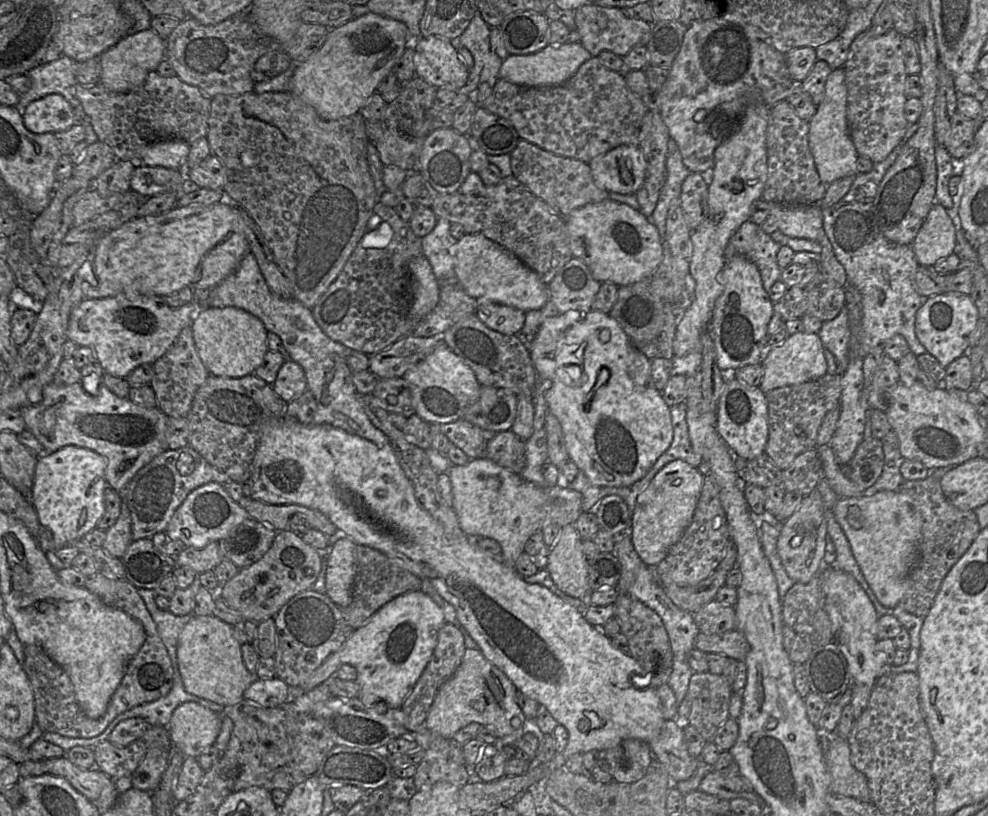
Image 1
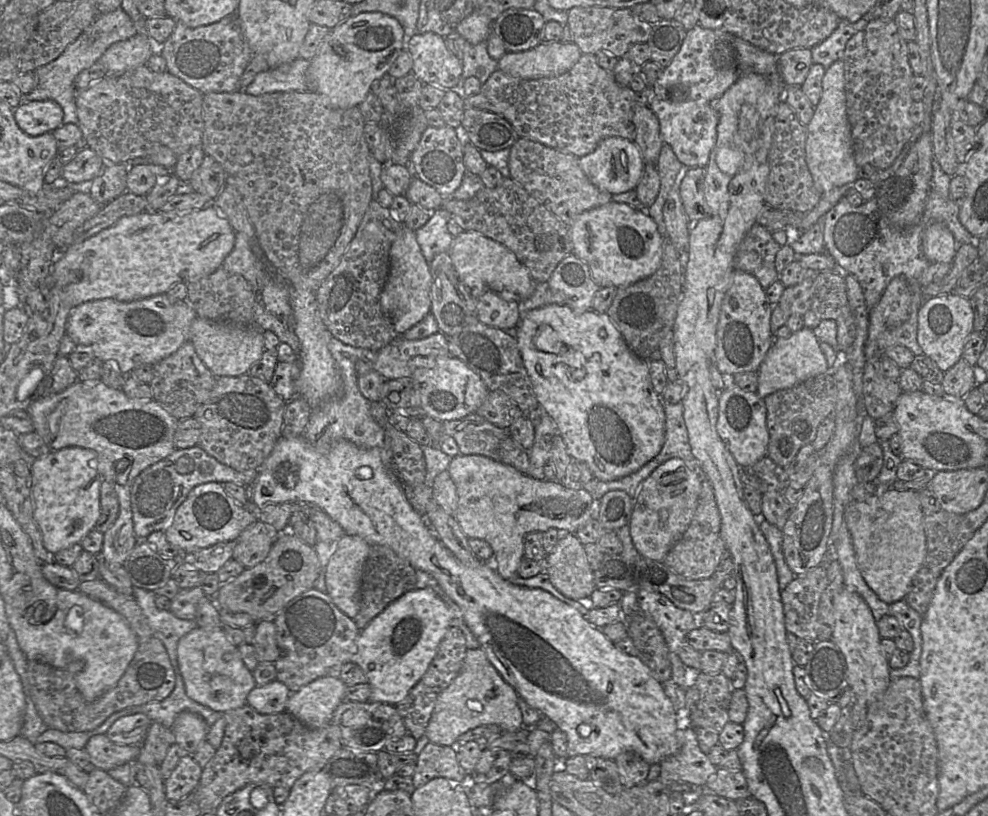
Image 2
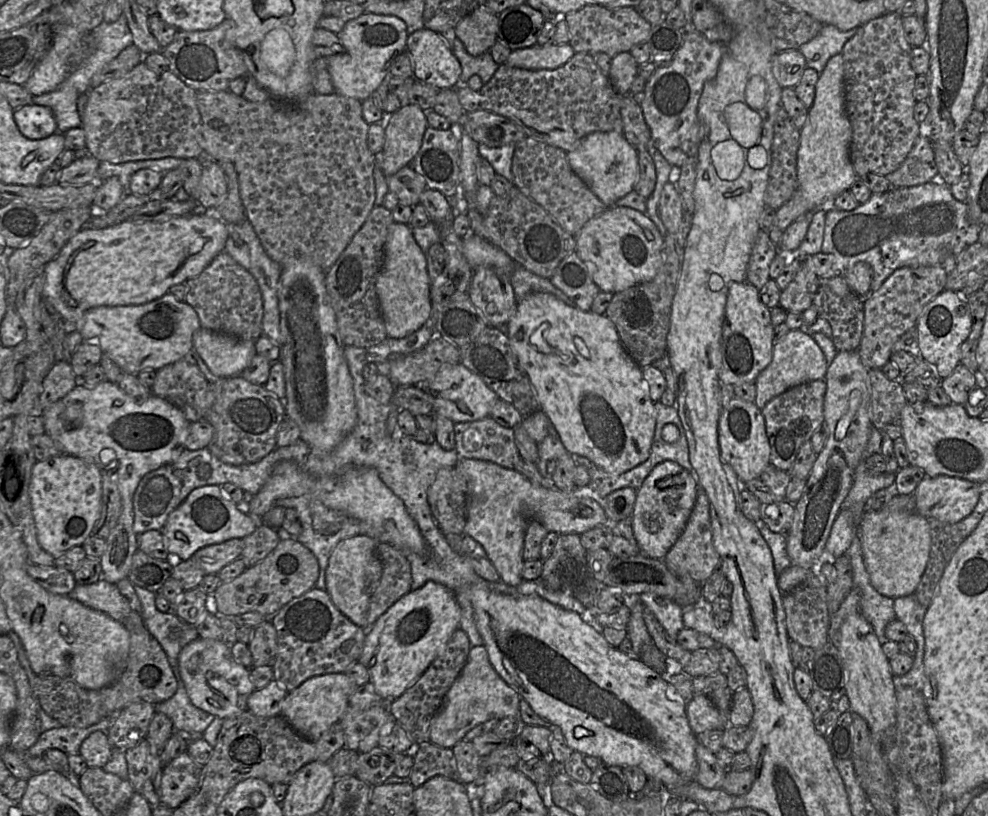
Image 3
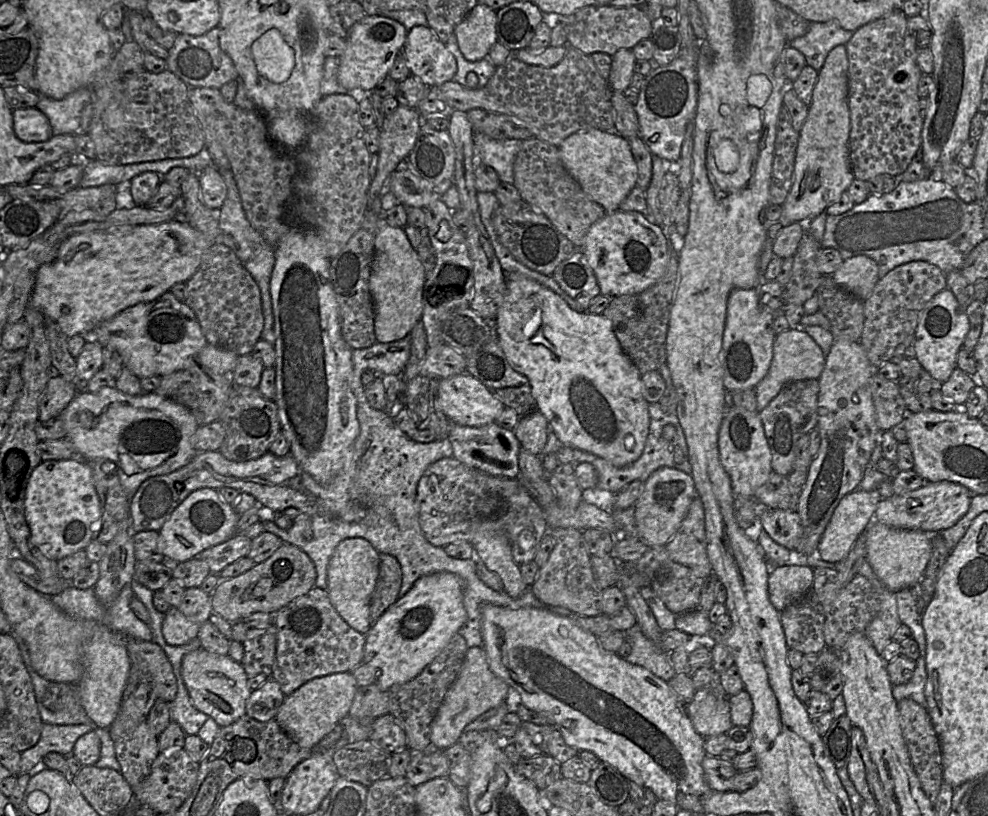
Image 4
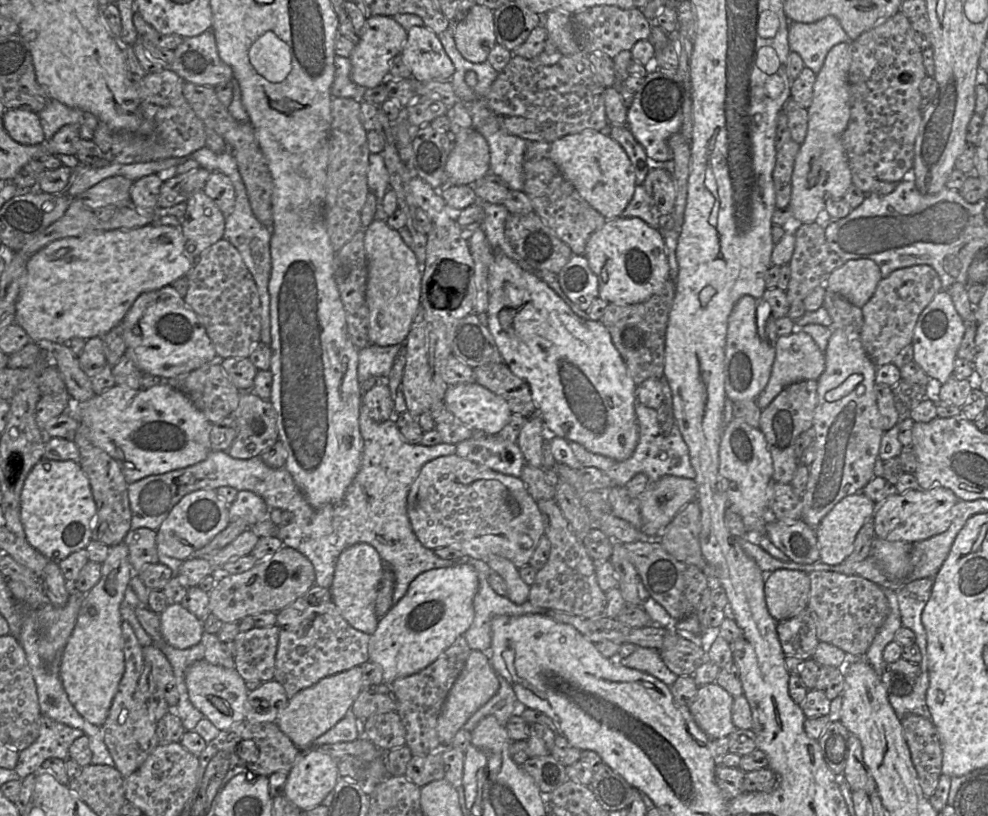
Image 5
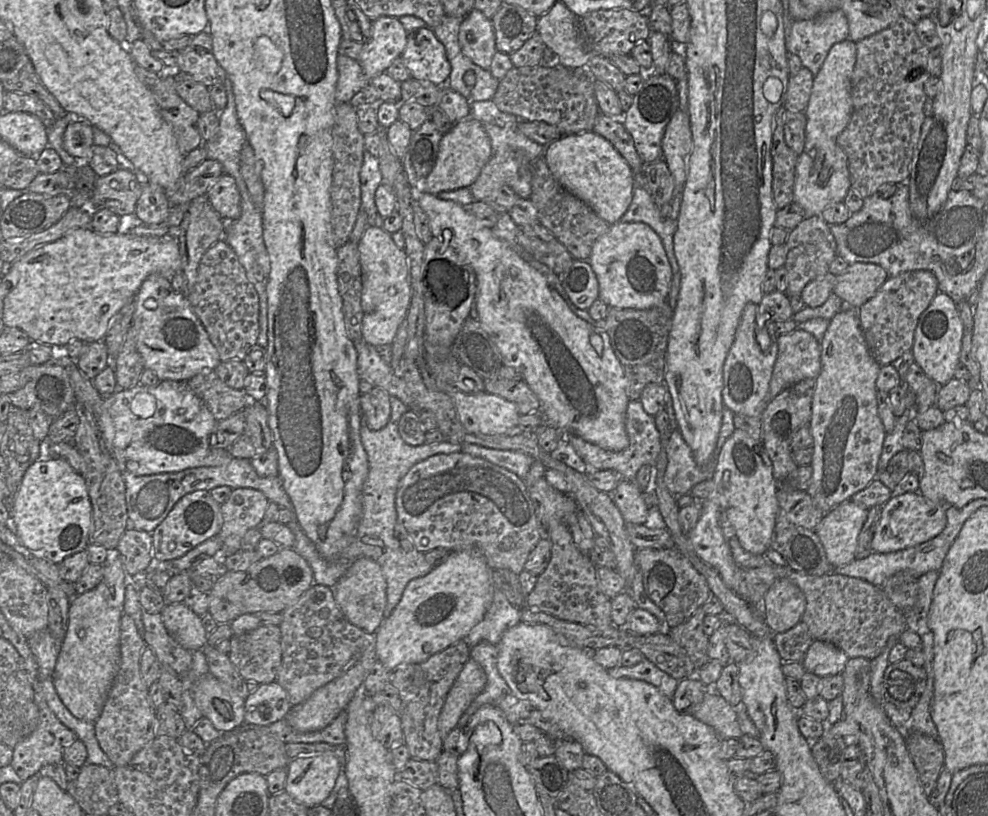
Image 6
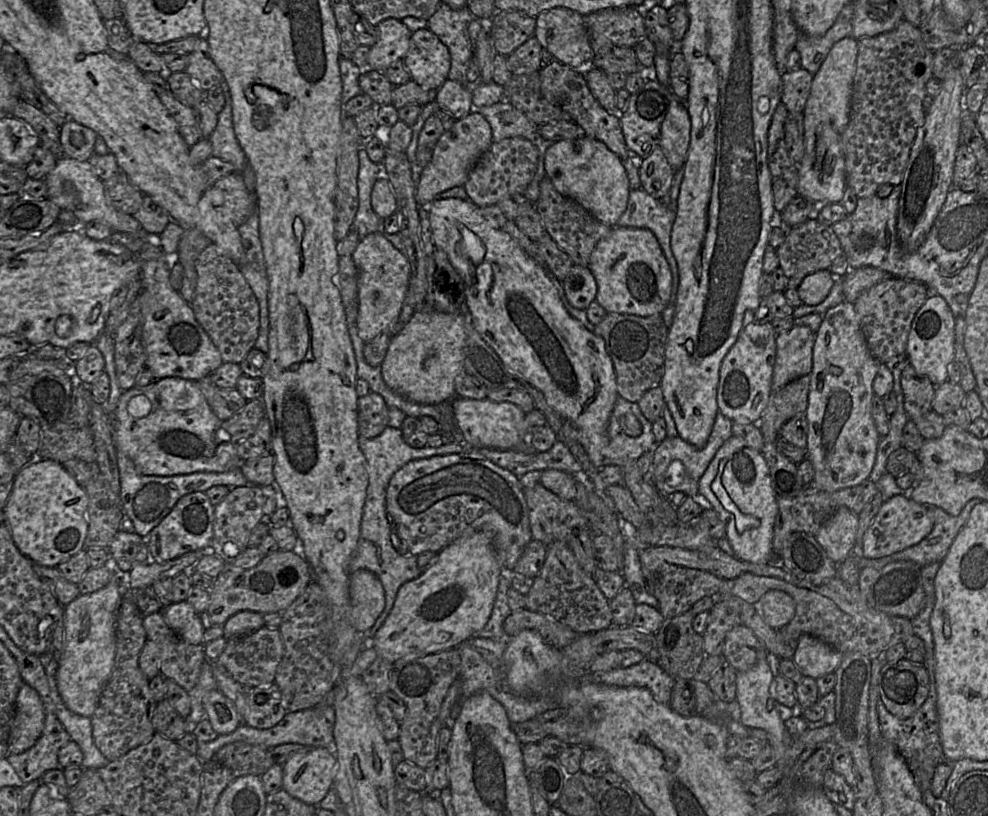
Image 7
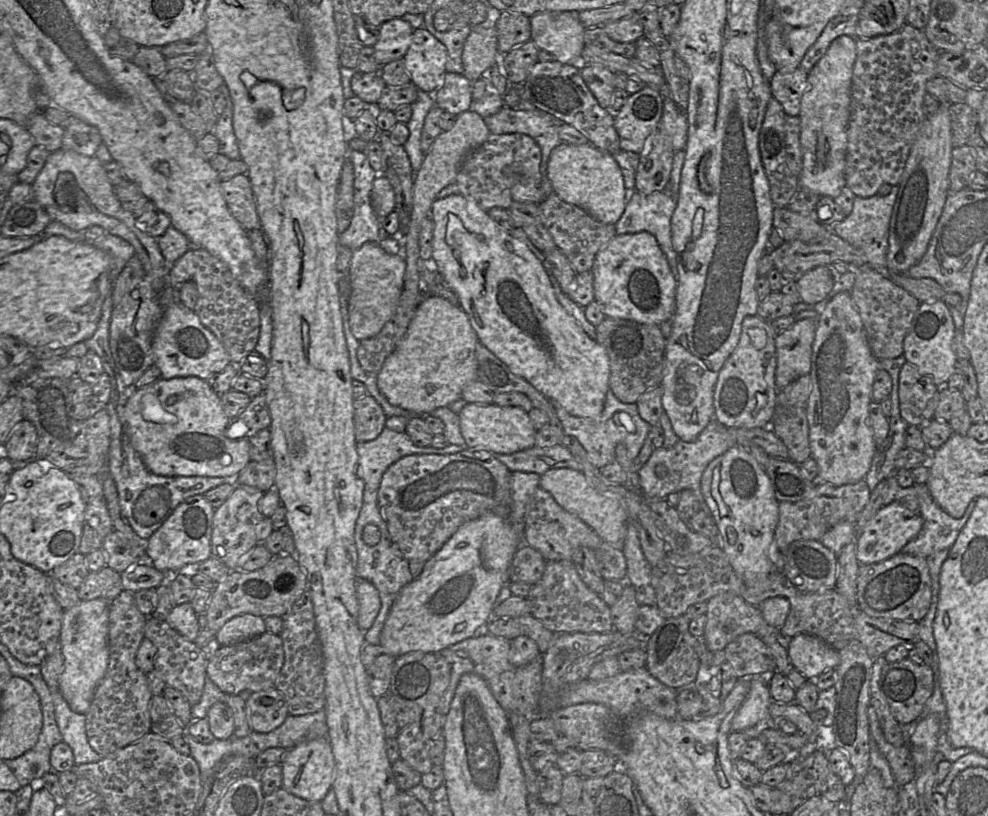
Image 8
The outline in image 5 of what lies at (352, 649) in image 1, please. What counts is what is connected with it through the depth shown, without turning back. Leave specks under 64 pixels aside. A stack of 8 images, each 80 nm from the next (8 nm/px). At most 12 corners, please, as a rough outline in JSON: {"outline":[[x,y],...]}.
{"outline":[[468,561],[419,574],[368,644],[383,684],[433,663],[469,629]]}

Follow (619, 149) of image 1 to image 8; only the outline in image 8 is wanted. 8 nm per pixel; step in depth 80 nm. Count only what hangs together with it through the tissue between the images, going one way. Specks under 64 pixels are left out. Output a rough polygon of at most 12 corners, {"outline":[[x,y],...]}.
{"outline":[[561,142],[547,177],[561,200],[615,225],[629,193],[613,155]]}

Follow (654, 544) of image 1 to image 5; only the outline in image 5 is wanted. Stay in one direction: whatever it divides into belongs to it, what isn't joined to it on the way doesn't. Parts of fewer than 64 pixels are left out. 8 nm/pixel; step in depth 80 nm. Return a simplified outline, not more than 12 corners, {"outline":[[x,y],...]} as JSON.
{"outline":[[666,475],[638,497],[640,531],[660,541],[696,497],[692,479]]}

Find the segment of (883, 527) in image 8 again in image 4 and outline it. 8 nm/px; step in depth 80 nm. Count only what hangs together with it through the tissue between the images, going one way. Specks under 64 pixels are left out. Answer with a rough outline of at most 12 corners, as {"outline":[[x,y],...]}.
{"outline":[[924,482],[882,499],[874,521],[930,534],[954,526],[972,493]]}

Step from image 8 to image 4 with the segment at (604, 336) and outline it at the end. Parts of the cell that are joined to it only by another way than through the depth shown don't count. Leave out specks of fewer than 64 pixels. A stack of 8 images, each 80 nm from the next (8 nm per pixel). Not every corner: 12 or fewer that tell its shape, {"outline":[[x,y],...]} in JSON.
{"outline":[[668,244],[660,280],[602,313],[641,375],[666,363],[677,290]]}

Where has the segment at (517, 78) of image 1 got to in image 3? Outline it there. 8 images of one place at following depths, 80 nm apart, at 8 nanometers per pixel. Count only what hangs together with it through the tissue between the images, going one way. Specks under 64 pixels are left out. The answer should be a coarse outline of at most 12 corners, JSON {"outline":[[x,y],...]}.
{"outline":[[566,45],[513,50],[504,64],[525,70],[554,70],[575,51]]}

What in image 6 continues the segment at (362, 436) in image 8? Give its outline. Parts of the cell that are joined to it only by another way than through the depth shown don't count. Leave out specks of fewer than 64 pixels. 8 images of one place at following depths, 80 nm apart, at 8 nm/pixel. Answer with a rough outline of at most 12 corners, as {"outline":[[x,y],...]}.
{"outline":[[380,387],[360,394],[361,425],[390,421],[391,396]]}

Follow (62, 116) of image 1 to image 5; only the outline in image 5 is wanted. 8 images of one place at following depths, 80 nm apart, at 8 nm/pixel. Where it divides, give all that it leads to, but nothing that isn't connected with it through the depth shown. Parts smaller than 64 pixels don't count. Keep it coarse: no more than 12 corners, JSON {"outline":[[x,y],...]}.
{"outline":[[6,110],[3,126],[22,145],[45,140],[39,114]]}

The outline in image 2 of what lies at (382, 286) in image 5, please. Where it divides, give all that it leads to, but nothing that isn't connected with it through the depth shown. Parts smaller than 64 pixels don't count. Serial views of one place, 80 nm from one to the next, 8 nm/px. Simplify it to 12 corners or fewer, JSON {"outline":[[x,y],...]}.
{"outline":[[404,226],[381,310],[403,335],[431,311],[432,277]]}

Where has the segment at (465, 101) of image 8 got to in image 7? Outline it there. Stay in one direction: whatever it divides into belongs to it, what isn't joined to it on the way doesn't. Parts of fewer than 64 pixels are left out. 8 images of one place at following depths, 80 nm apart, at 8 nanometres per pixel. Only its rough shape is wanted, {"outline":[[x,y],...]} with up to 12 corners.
{"outline":[[446,79],[437,107],[456,120],[473,110],[472,91]]}

